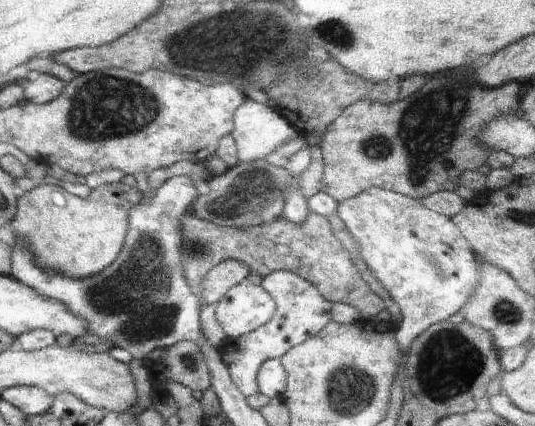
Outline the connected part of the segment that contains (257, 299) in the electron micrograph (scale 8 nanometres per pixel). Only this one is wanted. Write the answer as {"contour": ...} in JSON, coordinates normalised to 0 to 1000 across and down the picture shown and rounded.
{"contour":[[[452,657],[400,721],[421,789],[441,796],[495,763],[512,737],[514,709],[488,667]]]}

